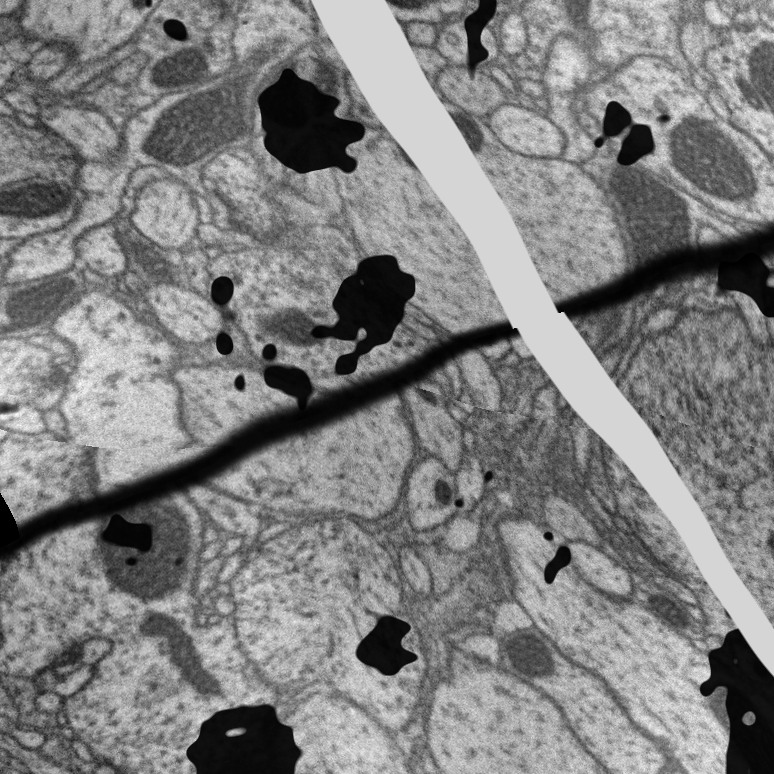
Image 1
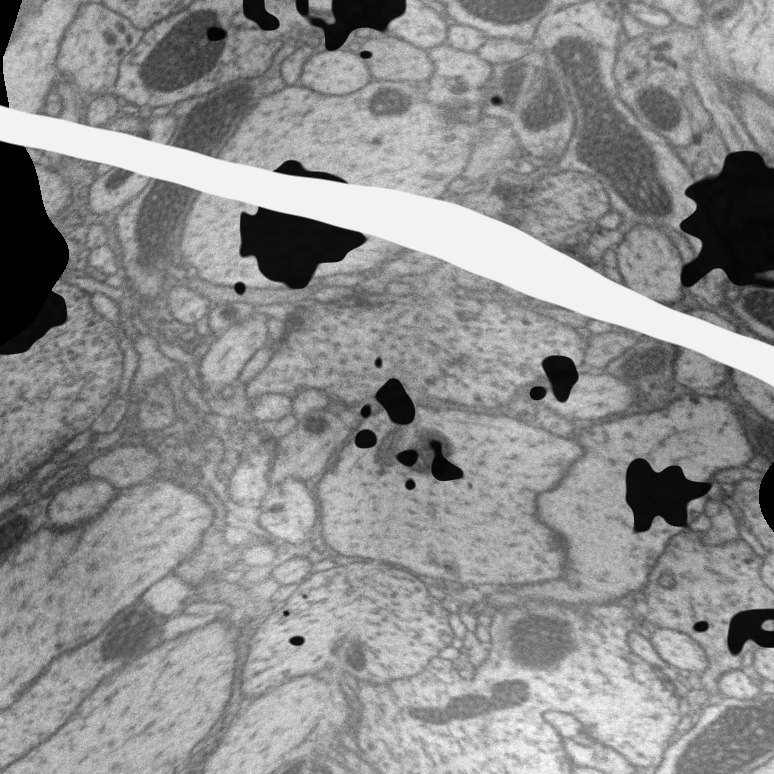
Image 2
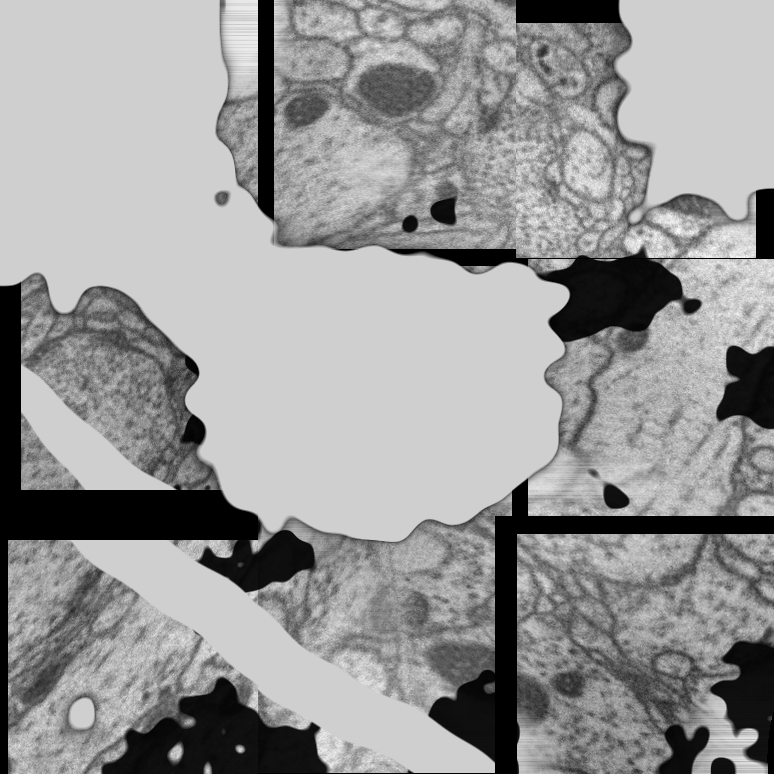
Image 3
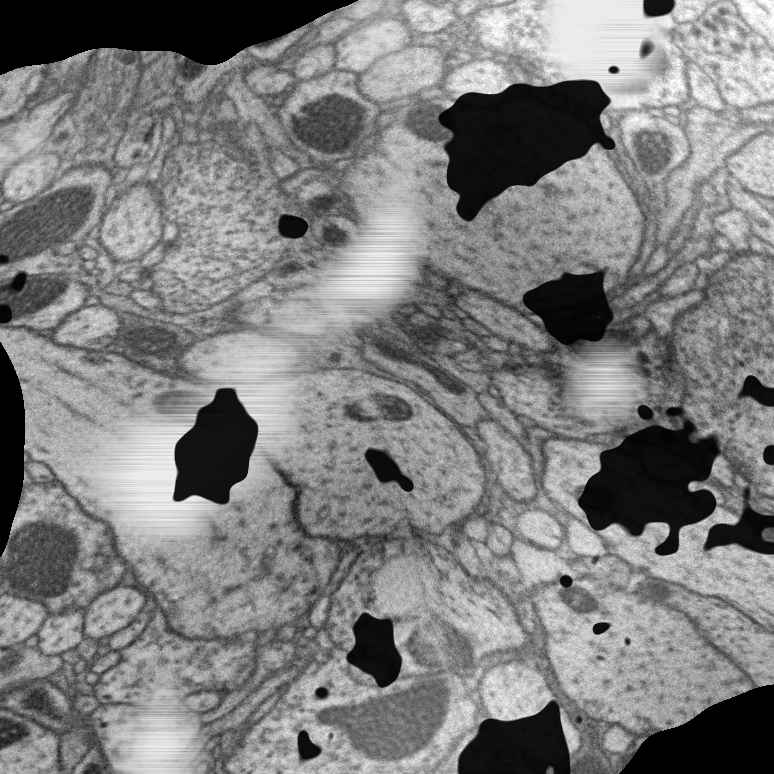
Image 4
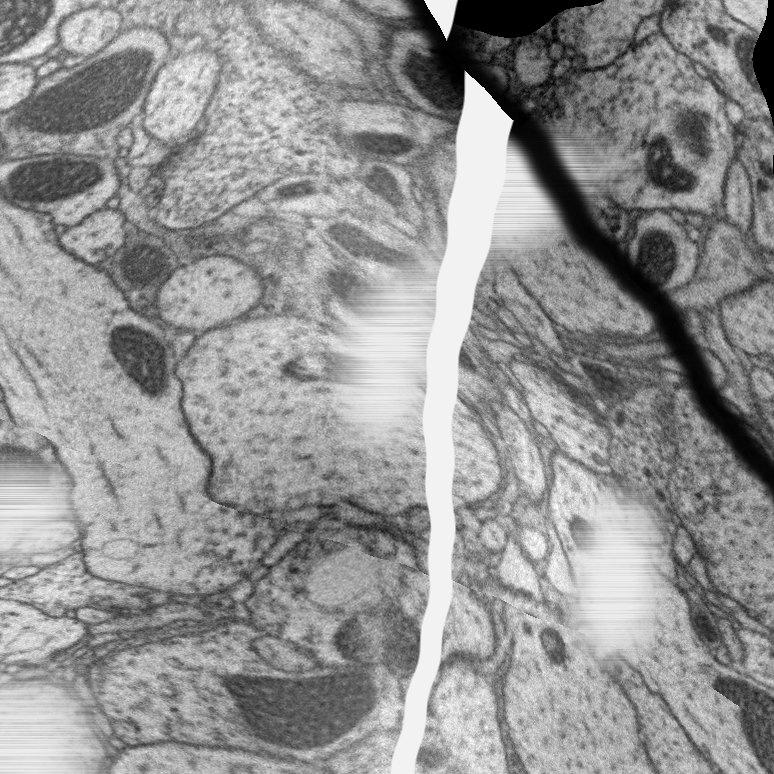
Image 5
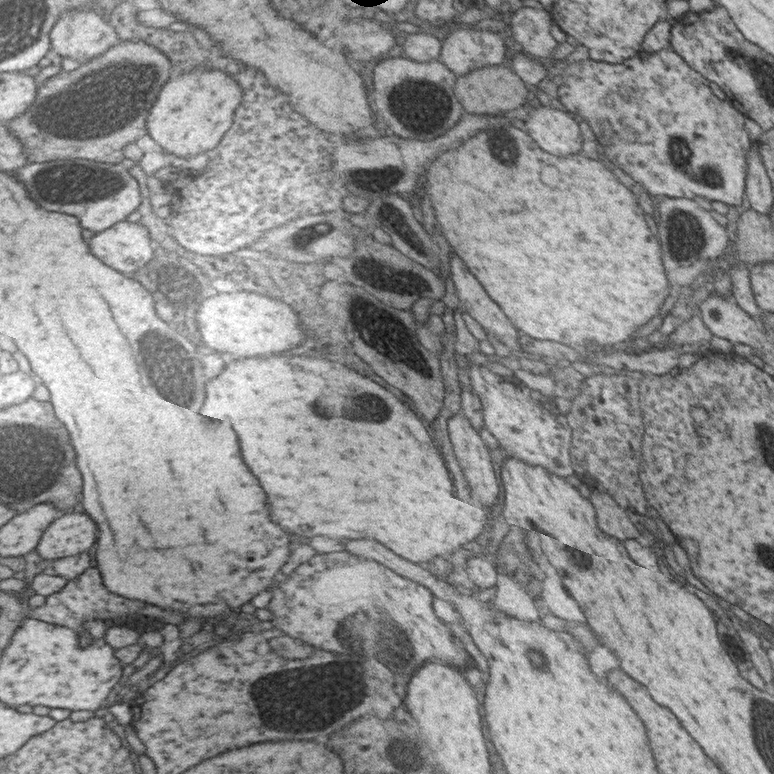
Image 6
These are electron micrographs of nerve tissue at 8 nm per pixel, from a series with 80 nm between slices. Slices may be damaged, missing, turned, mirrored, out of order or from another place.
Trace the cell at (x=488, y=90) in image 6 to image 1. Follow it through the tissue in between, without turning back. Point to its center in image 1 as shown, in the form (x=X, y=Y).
(x=475, y=92)

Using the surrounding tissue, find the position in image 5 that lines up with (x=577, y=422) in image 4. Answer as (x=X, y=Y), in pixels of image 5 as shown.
(x=583, y=450)

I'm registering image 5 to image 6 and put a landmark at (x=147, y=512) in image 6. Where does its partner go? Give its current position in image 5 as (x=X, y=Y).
(x=133, y=512)

